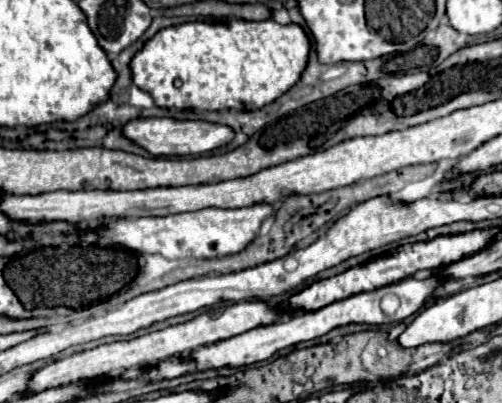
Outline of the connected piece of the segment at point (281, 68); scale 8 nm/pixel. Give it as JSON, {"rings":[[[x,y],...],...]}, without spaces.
{"rings":[[[267,19],[267,21],[259,21],[259,23],[253,23],[253,21],[231,21],[227,25],[223,23],[209,23],[209,21],[195,21],[195,23],[181,23],[181,25],[175,25],[175,27],[167,27],[167,29],[161,29],[153,39],[149,39],[145,43],[145,47],[133,57],[133,65],[131,65],[131,71],[133,71],[133,83],[147,91],[155,103],[159,107],[177,107],[177,109],[199,109],[199,111],[219,111],[219,109],[239,109],[239,111],[251,111],[251,109],[261,109],[263,105],[267,103],[273,103],[277,97],[281,97],[283,93],[287,93],[299,79],[301,79],[301,73],[303,69],[307,67],[307,61],[309,61],[309,51],[311,51],[311,43],[309,43],[309,37],[307,33],[303,31],[301,25],[295,25],[295,23],[289,23],[289,25],[279,25],[275,23],[273,19]]]}

